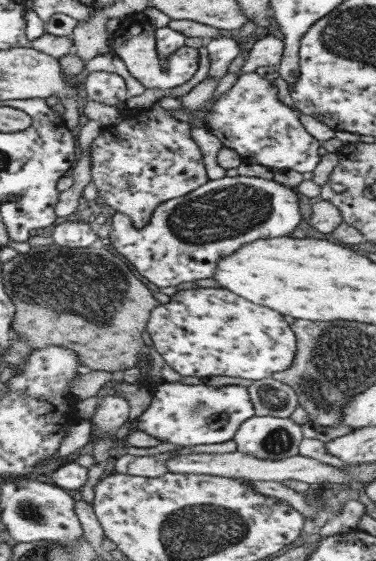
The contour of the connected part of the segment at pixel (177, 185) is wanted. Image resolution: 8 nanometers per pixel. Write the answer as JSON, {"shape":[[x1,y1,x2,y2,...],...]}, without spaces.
{"shape":[[157,102,147,110,135,110,122,116,121,122,107,126,92,143,92,177,100,197,109,209,129,215,136,228,150,225,156,210,166,202,194,193,210,182,205,151,192,140,192,125,174,116,172,110,161,108]]}

